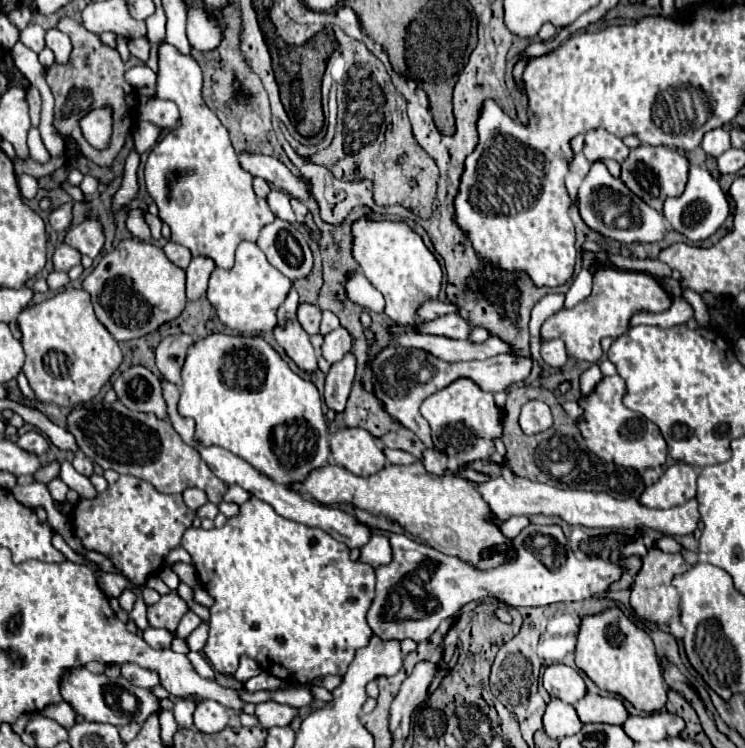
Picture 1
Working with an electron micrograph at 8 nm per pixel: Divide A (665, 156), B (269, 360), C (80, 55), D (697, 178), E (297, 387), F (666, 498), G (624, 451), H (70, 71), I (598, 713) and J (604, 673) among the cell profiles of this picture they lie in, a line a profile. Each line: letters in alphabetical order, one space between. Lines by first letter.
A
B E
C H
D
F
G
I
J

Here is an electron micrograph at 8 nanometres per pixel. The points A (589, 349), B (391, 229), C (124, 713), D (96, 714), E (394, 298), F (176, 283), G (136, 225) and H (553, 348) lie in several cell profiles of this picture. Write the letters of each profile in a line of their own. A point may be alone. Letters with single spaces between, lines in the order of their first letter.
A
B E
C D
F
G
H

